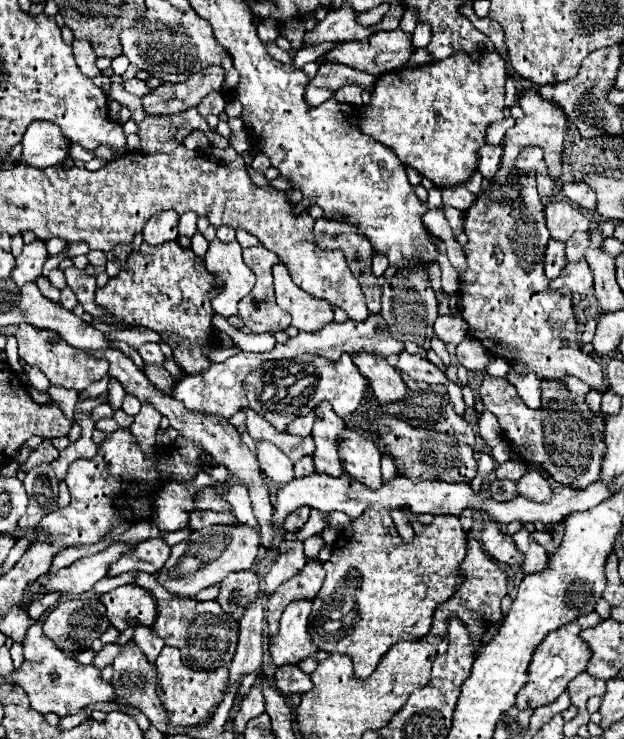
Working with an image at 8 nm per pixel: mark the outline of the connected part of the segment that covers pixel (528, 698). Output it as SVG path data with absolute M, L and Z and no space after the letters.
M590 612L590 616L580 616L580 620L574 620L574 624L566 624L566 628L558 628L558 632L550 632L542 640L542 644L536 648L532 662L530 662L528 684L516 696L516 706L520 710L522 708L534 710L538 706L546 706L554 702L566 690L568 682L586 670L586 664L590 660L590 646L584 640L580 640L580 632L600 622L602 618L596 612Z

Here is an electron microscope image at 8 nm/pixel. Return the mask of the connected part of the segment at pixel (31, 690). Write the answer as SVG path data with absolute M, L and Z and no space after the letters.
M36 622L24 640L24 664L18 672L10 674L10 684L18 684L30 698L30 706L40 712L48 714L54 712L60 718L76 714L80 708L96 704L96 702L118 702L114 686L102 680L102 674L96 666L82 666L74 658L66 656L62 650L54 646L50 638L42 634L40 622Z

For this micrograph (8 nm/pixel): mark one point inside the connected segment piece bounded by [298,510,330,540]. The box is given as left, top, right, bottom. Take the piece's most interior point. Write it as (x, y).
(318, 521)

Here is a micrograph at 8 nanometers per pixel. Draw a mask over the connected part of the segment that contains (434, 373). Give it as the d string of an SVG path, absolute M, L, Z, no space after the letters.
M402 352L396 368L398 368L398 372L408 374L414 380L422 380L428 384L448 384L448 378L434 364L430 364L426 358L422 358L418 354Z

